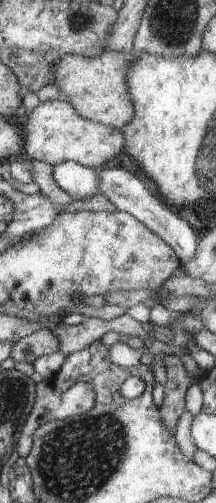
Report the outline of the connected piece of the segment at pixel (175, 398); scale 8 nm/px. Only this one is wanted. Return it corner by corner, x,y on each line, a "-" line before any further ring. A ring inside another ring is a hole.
164,356
163,364
166,367
168,378
165,384
165,396
162,403
162,422
166,428
175,435
178,424
178,418
185,412
185,395
188,388
196,380
192,380
189,371
186,370
186,361
179,356

